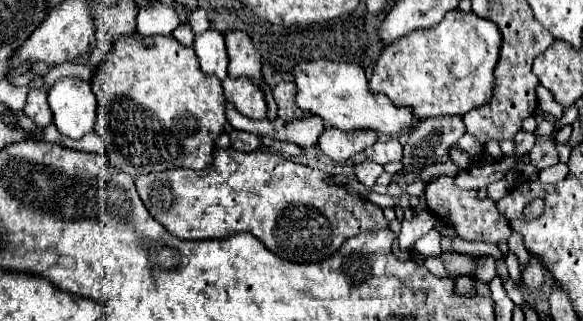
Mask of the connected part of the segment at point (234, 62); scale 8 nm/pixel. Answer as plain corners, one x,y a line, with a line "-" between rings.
228,30
224,34
226,38
226,48
228,48
228,58
230,58
230,66
228,66
228,74
232,78
238,76
250,76
256,78
258,84
264,90
266,102
268,102
268,120
276,120
276,106
274,106
274,98
270,88
266,86
264,78
262,78
262,62
260,62
260,54
254,48
252,40
248,34
244,34
242,30

